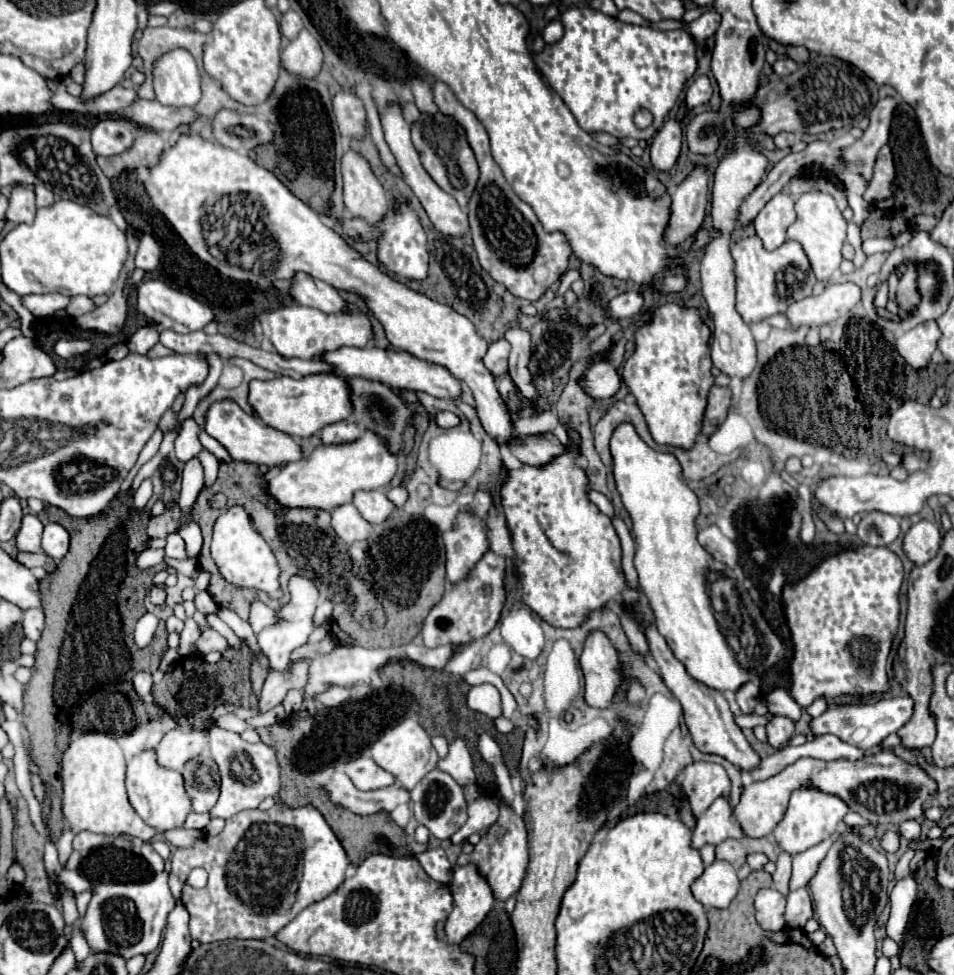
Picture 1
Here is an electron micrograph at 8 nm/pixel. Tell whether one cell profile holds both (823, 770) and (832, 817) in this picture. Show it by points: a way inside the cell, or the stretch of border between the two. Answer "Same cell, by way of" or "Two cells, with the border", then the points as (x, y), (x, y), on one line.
Two cells, with the border (770, 837), (774, 827), (784, 816), (790, 797), (796, 789), (815, 789), (822, 791), (822, 793), (835, 795), (846, 803), (849, 807), (849, 812)

